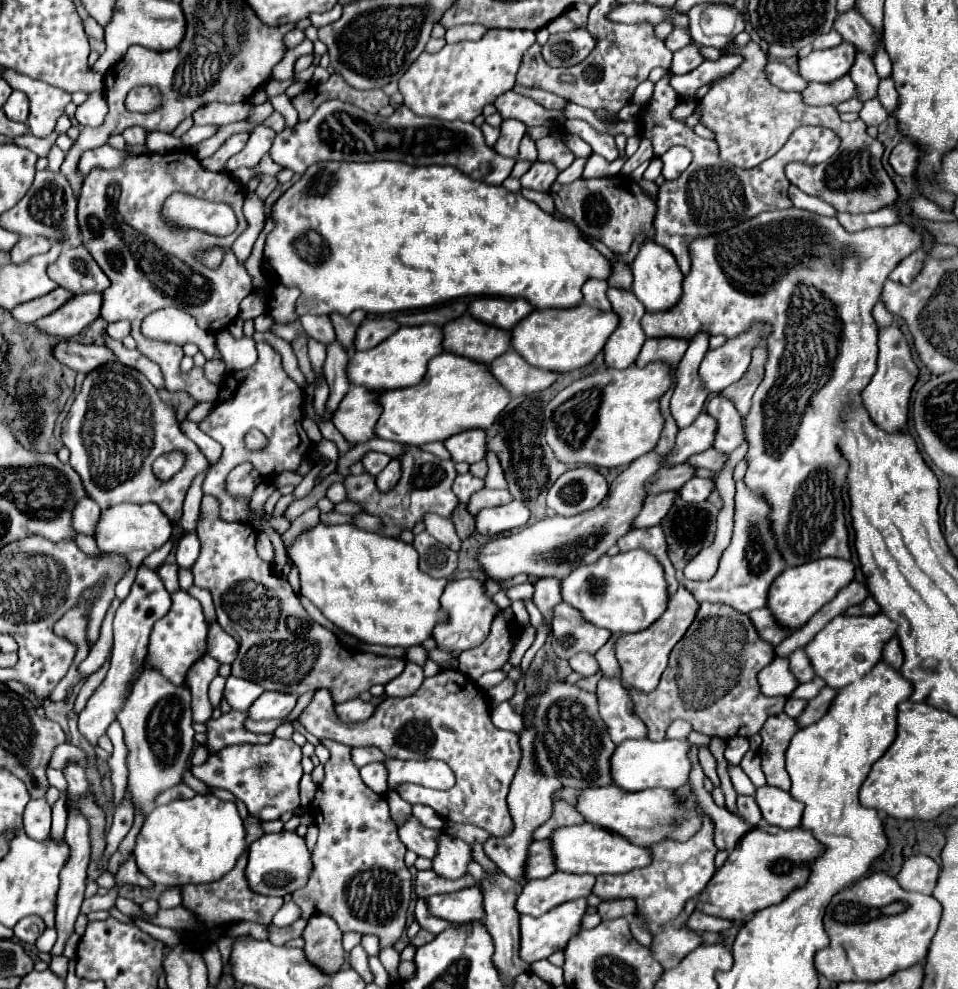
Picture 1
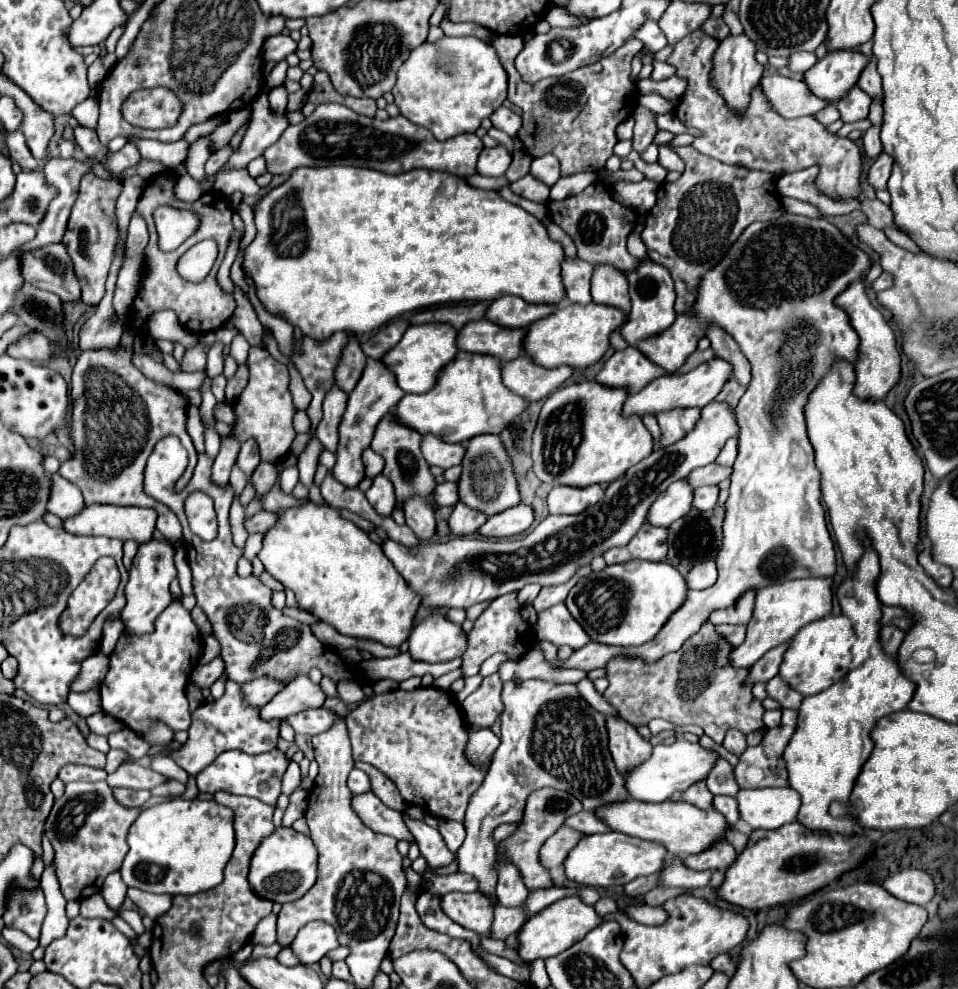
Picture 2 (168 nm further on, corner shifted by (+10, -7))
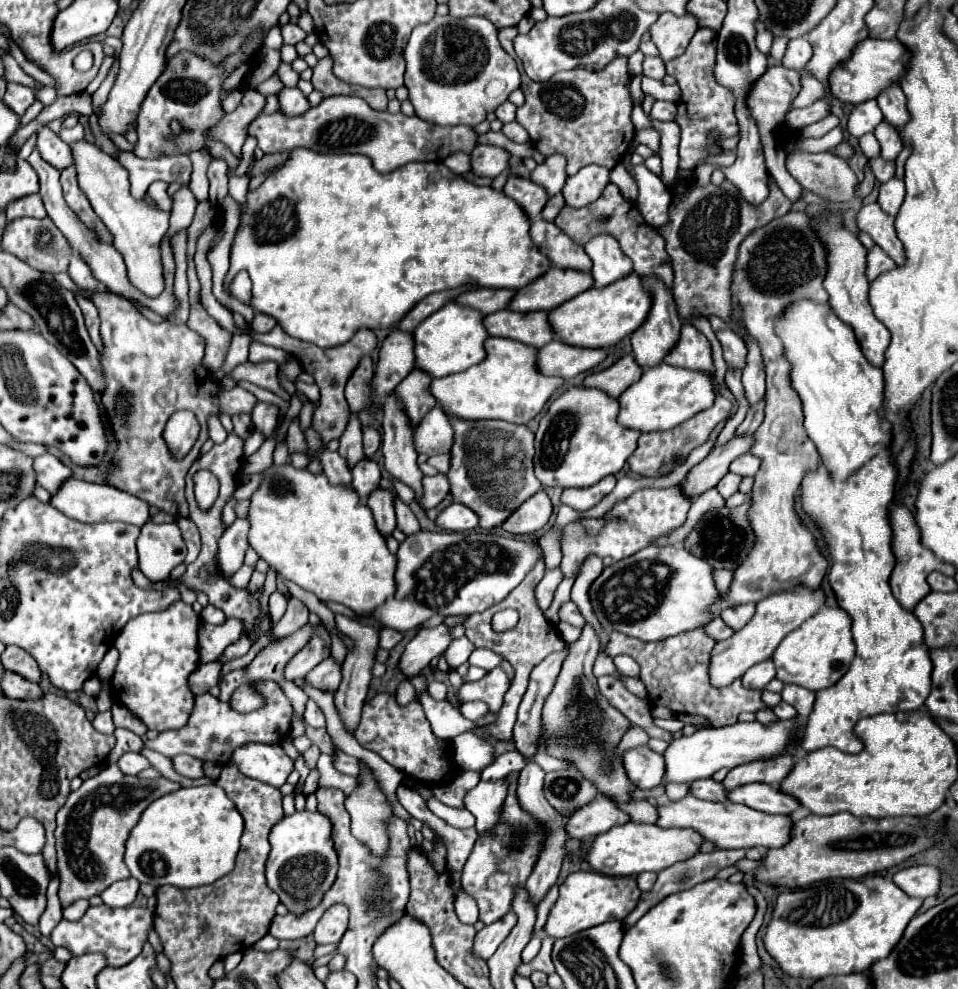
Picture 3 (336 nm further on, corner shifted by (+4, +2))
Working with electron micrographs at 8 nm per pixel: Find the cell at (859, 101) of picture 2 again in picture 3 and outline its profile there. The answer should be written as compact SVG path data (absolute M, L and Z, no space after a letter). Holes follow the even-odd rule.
M867 101L863 105L857 105L851 111L847 131L853 137L861 137L865 133L873 133L881 121L883 121L883 113L881 113L877 101Z

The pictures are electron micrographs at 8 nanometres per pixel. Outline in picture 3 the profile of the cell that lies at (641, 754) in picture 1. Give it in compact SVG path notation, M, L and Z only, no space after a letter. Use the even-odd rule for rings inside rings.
M799 717L787 721L775 721L763 725L759 721L741 723L729 727L705 727L695 731L691 737L675 739L665 751L665 781L667 783L691 783L697 779L707 779L719 769L733 769L751 761L767 761L781 755L797 755L801 751L805 723Z

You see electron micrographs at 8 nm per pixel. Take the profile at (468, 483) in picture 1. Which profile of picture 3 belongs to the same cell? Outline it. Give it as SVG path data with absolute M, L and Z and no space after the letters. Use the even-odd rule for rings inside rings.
M435 475L435 477L423 477L423 495L421 495L421 509L427 511L427 509L433 509L437 507L443 497L449 493L449 481L445 475Z

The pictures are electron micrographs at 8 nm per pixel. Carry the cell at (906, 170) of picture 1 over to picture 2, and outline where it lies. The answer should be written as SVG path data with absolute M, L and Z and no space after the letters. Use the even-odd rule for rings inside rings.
M881 152L881 156L875 160L875 164L869 170L869 184L875 190L885 190L887 188L887 180L891 174L891 166L893 166L893 158L885 152Z

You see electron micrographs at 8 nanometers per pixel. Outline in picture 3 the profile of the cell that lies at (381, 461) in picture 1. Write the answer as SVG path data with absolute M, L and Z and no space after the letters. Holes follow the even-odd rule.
M363 427L363 451L367 457L371 457L381 445L381 433L373 427Z

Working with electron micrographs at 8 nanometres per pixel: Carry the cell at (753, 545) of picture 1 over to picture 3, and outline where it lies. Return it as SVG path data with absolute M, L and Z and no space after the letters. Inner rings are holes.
M747 603L747 605L735 605L735 607L729 607L721 613L721 619L735 631L743 629L747 625L747 621L753 617L755 613L755 605L753 603Z

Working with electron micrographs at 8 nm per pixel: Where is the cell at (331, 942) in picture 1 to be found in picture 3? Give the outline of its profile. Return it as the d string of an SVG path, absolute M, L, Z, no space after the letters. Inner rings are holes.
M337 903L333 907L329 907L323 917L319 919L313 935L315 935L315 941L319 945L325 945L325 943L339 943L345 929L347 929L347 921L349 921L349 909L347 905L343 903Z

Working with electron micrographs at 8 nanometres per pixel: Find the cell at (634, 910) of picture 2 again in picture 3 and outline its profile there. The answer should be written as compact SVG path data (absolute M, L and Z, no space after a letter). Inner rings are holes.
M595 871L571 873L565 879L565 883L559 887L559 899L549 913L543 933L559 939L607 921L615 921L615 919L621 921L635 909L637 901L639 901L639 887L635 877L609 877Z

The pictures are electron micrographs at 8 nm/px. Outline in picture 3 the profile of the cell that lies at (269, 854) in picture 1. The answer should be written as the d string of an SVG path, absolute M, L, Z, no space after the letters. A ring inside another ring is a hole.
M297 811L281 819L269 835L271 855L267 859L267 883L279 895L289 913L301 915L315 909L337 879L337 851L331 839L331 819L319 811Z

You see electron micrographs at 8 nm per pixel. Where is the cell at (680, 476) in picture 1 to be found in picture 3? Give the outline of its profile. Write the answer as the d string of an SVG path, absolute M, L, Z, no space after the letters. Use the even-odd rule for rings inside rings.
M747 453L747 455L739 457L739 459L735 459L731 463L729 471L731 473L739 473L739 475L755 475L759 471L759 465L761 465L761 459L751 455L751 453Z

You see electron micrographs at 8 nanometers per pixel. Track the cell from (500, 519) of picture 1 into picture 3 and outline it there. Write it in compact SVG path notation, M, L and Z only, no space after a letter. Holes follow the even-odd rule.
M537 491L503 523L503 529L513 535L531 535L549 521L551 511L553 511L553 505L547 493Z

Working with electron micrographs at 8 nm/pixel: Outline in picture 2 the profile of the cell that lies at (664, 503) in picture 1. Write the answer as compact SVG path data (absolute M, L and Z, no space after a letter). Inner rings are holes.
M677 480L653 502L653 506L647 512L647 522L651 526L667 528L677 518L683 518L691 510L691 500L693 488L689 488L685 480Z

